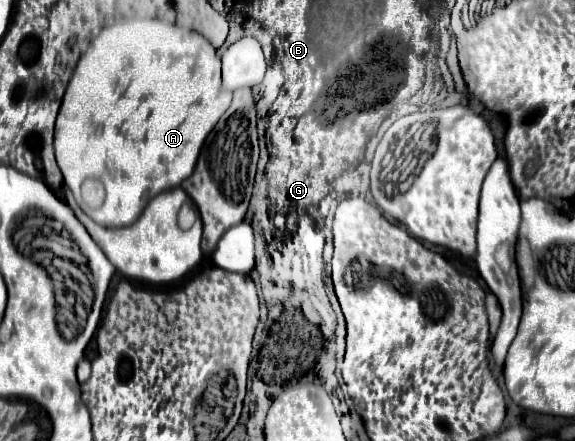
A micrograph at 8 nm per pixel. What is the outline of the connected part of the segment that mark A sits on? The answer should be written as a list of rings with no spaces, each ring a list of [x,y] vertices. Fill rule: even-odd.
[[[125,20],[113,26],[107,26],[101,30],[101,34],[89,44],[89,48],[81,54],[77,68],[69,80],[69,86],[65,90],[65,96],[61,100],[61,110],[57,114],[57,122],[55,122],[55,158],[57,164],[63,172],[63,182],[71,188],[73,196],[77,198],[77,204],[81,206],[81,210],[93,218],[97,224],[105,226],[105,228],[117,228],[117,226],[129,226],[133,224],[139,214],[143,212],[143,208],[147,206],[147,202],[157,196],[159,192],[177,188],[187,176],[191,176],[199,150],[207,138],[207,134],[215,128],[217,120],[221,118],[221,114],[229,108],[231,104],[231,94],[221,92],[221,60],[215,54],[215,48],[203,40],[203,36],[199,36],[199,32],[193,32],[189,28],[181,28],[181,26],[173,26],[173,24],[165,24],[159,20]],[[85,180],[97,180],[101,184],[99,190],[103,190],[103,202],[99,208],[91,208],[83,202],[81,196],[83,194],[83,184]]]

